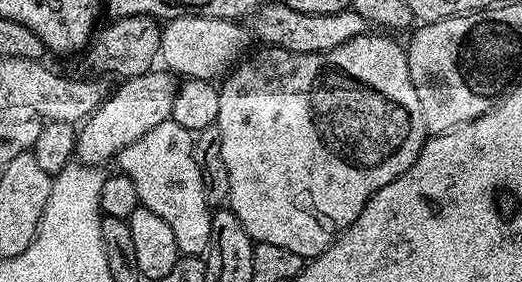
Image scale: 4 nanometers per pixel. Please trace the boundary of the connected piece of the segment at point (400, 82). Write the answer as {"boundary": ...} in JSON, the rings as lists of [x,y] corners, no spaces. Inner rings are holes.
{"boundary":[[[366,32],[347,40],[347,44],[343,44],[337,50],[318,54],[261,48],[265,50],[259,51],[254,58],[246,57],[240,64],[234,65],[228,71],[224,81],[220,83],[217,127],[219,136],[223,140],[223,164],[227,164],[229,177],[227,206],[243,224],[243,228],[254,243],[262,242],[275,244],[278,248],[288,248],[291,252],[295,252],[295,256],[306,260],[317,258],[336,240],[337,235],[342,234],[351,224],[355,224],[359,212],[363,212],[363,208],[371,200],[371,196],[375,196],[375,192],[387,188],[391,180],[403,176],[403,172],[407,172],[407,168],[415,164],[427,137],[423,124],[423,108],[419,108],[419,96],[415,96],[415,84],[411,84],[409,55],[403,49],[402,43],[400,46],[389,38],[392,37],[381,32]]]}

